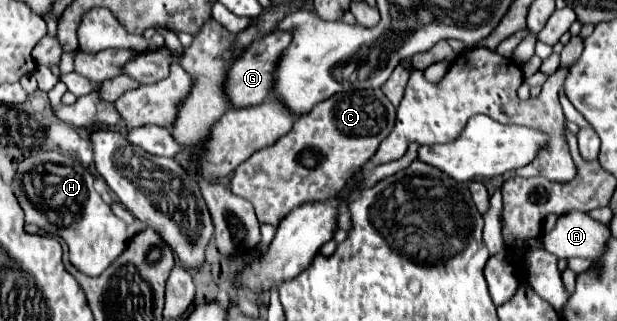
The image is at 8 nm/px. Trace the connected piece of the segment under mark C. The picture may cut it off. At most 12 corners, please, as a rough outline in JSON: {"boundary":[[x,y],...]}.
{"boundary":[[381,89],[337,93],[233,173],[277,227],[333,197],[391,133]]}

